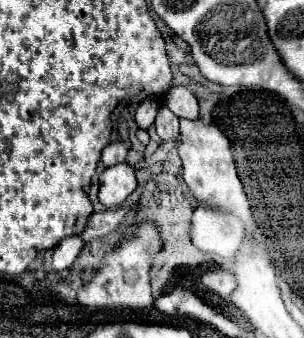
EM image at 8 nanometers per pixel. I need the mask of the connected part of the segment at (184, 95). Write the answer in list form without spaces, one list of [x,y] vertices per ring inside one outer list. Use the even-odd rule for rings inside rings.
[[[175,86],[167,92],[165,106],[179,118],[189,118],[189,120],[199,118],[199,100],[183,86]]]

